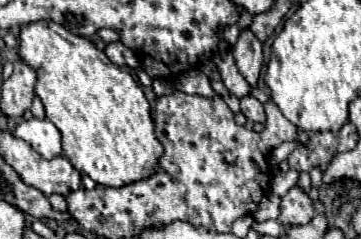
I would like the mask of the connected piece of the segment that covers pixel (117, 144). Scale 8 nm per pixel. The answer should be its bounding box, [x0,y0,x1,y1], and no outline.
[19,21,161,187]

